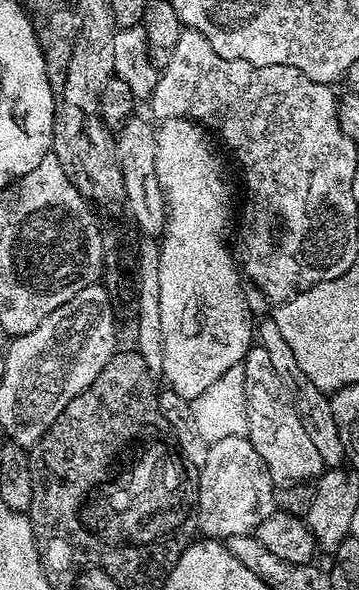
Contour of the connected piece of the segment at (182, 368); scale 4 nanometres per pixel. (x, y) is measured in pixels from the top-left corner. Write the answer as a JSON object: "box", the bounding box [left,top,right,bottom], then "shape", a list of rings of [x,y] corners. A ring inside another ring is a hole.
{"box":[155,118,253,400],"shape":[[[168,118],[158,123],[155,131],[155,143],[157,144],[157,180],[163,189],[163,199],[167,205],[167,222],[163,225],[161,241],[158,243],[160,250],[160,282],[161,282],[161,331],[164,337],[164,366],[162,377],[167,377],[166,385],[173,392],[177,392],[182,398],[188,400],[201,396],[213,380],[221,380],[229,368],[240,365],[243,357],[251,351],[253,345],[253,322],[251,326],[251,306],[247,303],[247,294],[243,291],[244,279],[241,277],[240,267],[237,265],[237,258],[231,255],[227,247],[227,241],[231,238],[231,217],[237,214],[237,198],[231,195],[231,182],[227,179],[227,170],[223,167],[223,158],[215,151],[211,143],[212,135],[198,122],[189,118]]]}

